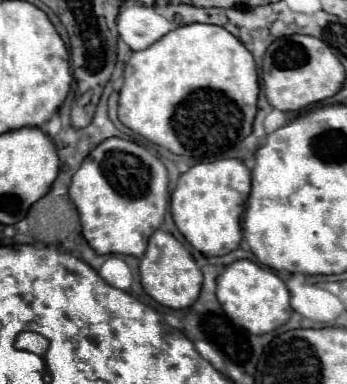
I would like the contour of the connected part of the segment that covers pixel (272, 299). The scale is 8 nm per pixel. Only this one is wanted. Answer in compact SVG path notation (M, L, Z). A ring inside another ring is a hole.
M234 261L224 269L224 273L218 277L218 289L216 297L224 309L224 313L242 329L254 333L254 335L264 335L270 333L278 327L282 327L290 315L290 293L284 285L284 281L270 269L262 269L260 265L252 261Z

